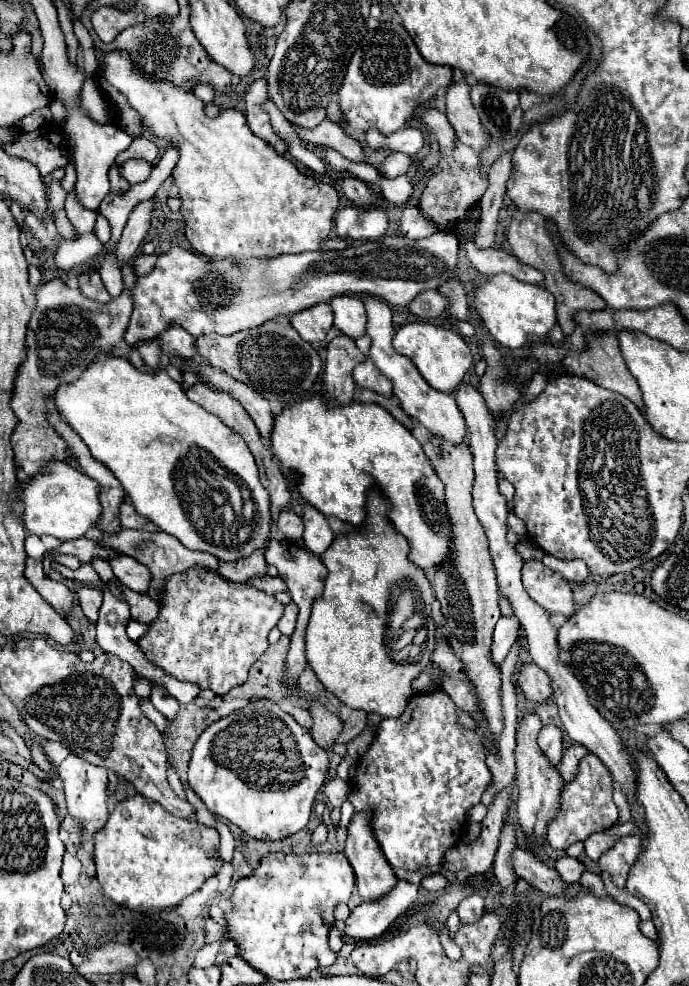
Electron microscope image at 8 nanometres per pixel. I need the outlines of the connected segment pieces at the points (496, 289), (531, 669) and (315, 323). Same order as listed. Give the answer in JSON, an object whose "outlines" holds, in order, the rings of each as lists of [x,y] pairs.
{"outlines":[[[[506,273],[488,277],[484,283],[476,283],[472,307],[476,309],[484,327],[490,331],[490,337],[508,349],[526,347],[526,335],[548,337],[550,329],[556,325],[554,297],[542,285],[522,283]]],[[[534,663],[522,667],[518,677],[518,687],[522,689],[524,697],[530,701],[546,701],[552,695],[550,675],[538,669],[538,665]]],[[[322,301],[322,305],[314,305],[314,309],[304,309],[302,313],[292,315],[290,319],[292,327],[308,343],[322,341],[328,335],[328,331],[332,329],[332,321],[334,321],[334,311],[330,309],[330,303],[326,301]]]]}

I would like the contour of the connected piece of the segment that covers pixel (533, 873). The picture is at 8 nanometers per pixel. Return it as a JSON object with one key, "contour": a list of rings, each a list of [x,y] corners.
{"contour":[[[520,847],[514,851],[514,869],[516,875],[522,877],[530,887],[546,895],[562,895],[570,887],[558,877],[558,871],[540,863],[536,857],[532,857],[530,851],[524,851]]]}

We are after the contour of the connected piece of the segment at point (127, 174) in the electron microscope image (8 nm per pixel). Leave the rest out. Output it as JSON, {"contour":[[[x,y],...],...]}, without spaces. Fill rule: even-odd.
{"contour":[[[130,159],[130,161],[118,165],[120,177],[124,177],[126,181],[130,181],[132,185],[146,181],[148,175],[150,175],[150,171],[152,171],[152,165],[146,163],[146,161],[142,161],[142,159]]]}

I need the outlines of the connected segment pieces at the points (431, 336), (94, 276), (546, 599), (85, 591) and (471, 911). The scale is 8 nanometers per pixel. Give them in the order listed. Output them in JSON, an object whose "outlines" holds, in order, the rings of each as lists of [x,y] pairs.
{"outlines":[[[[426,321],[406,323],[404,327],[400,327],[396,331],[392,343],[400,355],[412,359],[412,363],[416,365],[420,375],[428,381],[428,385],[432,385],[434,389],[444,391],[444,393],[454,389],[462,381],[462,375],[474,363],[472,351],[464,343],[464,339],[456,331],[442,327],[442,325],[436,325],[436,323],[426,323]]],[[[86,271],[78,277],[78,283],[80,283],[80,293],[88,299],[94,299],[98,303],[110,303],[112,297],[108,295],[108,291],[104,289],[102,285],[102,279],[98,273],[94,271]]],[[[530,559],[524,563],[522,581],[528,595],[548,613],[560,613],[564,617],[574,615],[576,605],[572,585],[560,573],[548,569],[536,559]]],[[[82,587],[82,589],[76,591],[76,595],[78,595],[80,607],[82,607],[84,615],[88,617],[88,621],[96,625],[96,621],[98,621],[98,611],[100,611],[100,605],[102,605],[102,593],[100,593],[98,589]]],[[[474,893],[470,897],[466,897],[460,905],[458,905],[458,917],[462,925],[470,925],[474,921],[480,921],[484,915],[484,895],[482,893]]]]}

